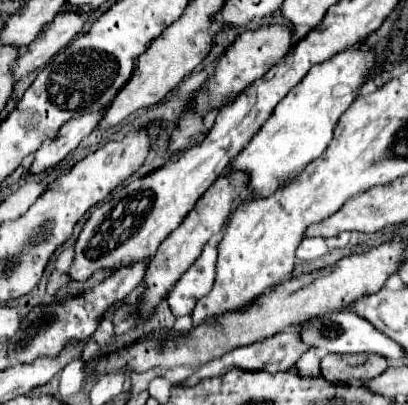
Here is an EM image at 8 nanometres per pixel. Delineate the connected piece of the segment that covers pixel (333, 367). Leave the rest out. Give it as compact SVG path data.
M325 355L321 361L321 375L327 381L373 379L387 369L387 359L381 355Z

